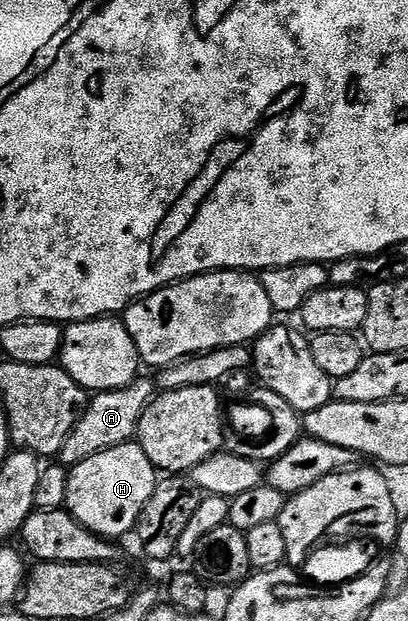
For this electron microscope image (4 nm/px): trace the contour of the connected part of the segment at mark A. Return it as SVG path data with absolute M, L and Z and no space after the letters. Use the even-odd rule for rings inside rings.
M140 375L133 383L129 383L129 387L94 394L88 400L87 409L81 414L77 424L69 431L58 455L58 464L70 467L101 451L109 451L109 447L121 447L134 442L139 432L141 415L156 393L154 380L150 376Z

